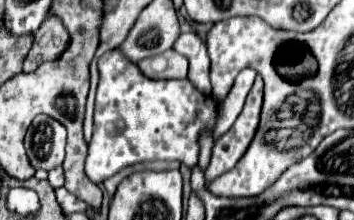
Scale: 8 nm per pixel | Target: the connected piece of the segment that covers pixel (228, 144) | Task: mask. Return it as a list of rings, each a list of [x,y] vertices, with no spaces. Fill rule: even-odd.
[[[256,77],[246,97],[244,109],[238,115],[234,127],[226,135],[222,135],[212,149],[212,159],[206,169],[206,183],[230,171],[238,163],[238,159],[244,155],[246,145],[250,145],[250,139],[254,137],[254,131],[258,127],[260,107],[262,107],[262,79]]]

